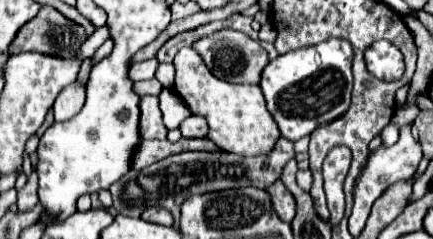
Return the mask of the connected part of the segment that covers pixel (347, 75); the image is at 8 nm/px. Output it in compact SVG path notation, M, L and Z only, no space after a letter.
M329 38L321 44L277 56L265 66L259 86L281 136L295 142L309 136L319 124L333 122L349 108L353 88L351 60L353 46L347 40Z

